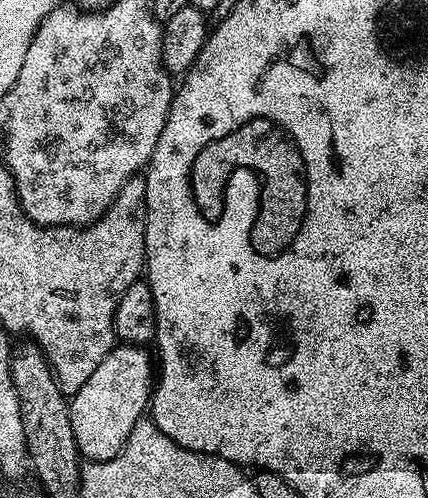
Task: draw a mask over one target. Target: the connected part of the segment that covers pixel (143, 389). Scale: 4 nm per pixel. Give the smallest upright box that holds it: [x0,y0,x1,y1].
[70,344,153,435]

